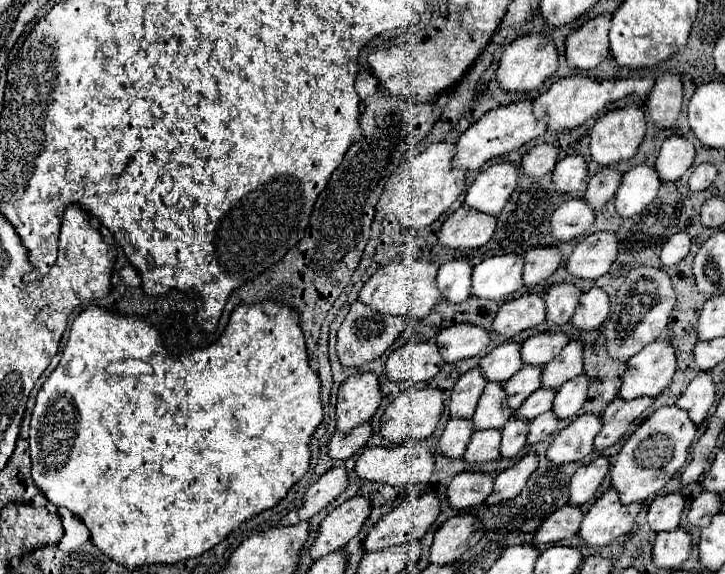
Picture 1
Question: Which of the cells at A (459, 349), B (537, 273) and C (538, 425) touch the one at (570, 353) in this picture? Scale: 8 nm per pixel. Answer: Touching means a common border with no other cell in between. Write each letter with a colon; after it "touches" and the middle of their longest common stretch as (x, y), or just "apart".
A: apart
B: apart
C: apart

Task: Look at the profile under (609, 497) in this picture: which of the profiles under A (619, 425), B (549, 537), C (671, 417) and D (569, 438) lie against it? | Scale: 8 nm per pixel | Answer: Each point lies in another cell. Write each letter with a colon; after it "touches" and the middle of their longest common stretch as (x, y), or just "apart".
A: apart
B: touches (580, 523)
C: touches (621, 500)
D: apart

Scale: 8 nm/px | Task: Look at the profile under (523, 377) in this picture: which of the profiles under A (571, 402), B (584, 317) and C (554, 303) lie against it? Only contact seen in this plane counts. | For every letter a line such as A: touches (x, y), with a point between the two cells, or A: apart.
A: apart
B: apart
C: apart

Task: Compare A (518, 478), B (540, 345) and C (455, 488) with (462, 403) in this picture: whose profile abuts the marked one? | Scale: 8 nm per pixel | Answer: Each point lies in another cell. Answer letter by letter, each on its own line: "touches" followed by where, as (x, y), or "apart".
A: apart
B: apart
C: apart

